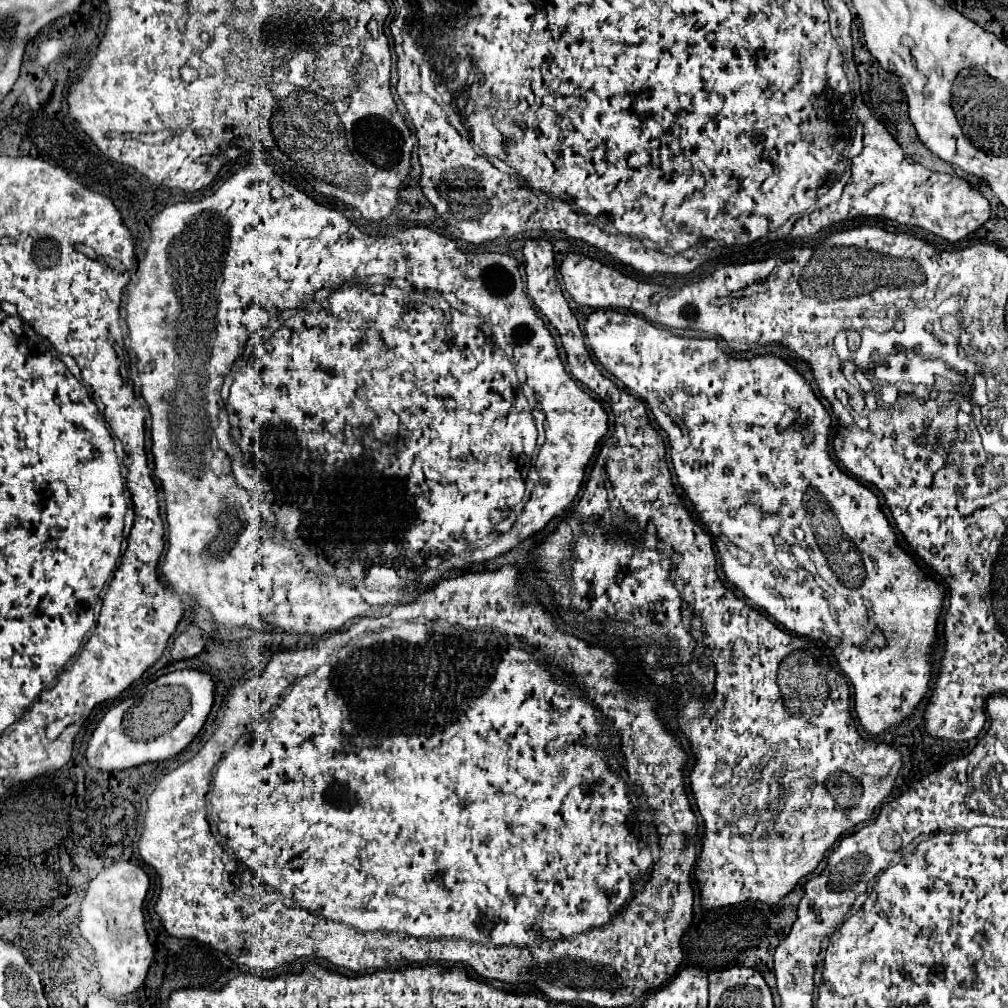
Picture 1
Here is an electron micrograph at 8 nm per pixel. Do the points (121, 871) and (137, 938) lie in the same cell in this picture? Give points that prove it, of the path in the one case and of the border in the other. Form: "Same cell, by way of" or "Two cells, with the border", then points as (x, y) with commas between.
Same cell, by way of (116, 908)

